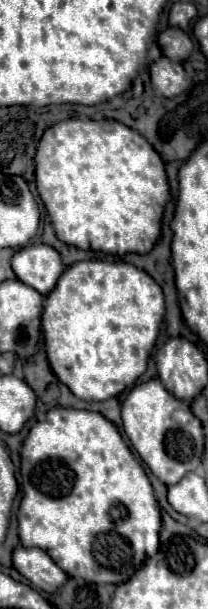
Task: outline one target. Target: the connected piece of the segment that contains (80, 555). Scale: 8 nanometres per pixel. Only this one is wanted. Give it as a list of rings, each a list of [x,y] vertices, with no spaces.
[[[51,408],[43,420],[33,424],[21,448],[21,490],[19,538],[21,544],[43,548],[67,576],[97,584],[121,584],[141,564],[157,554],[161,512],[153,486],[137,462],[117,426],[99,412],[75,408]]]

